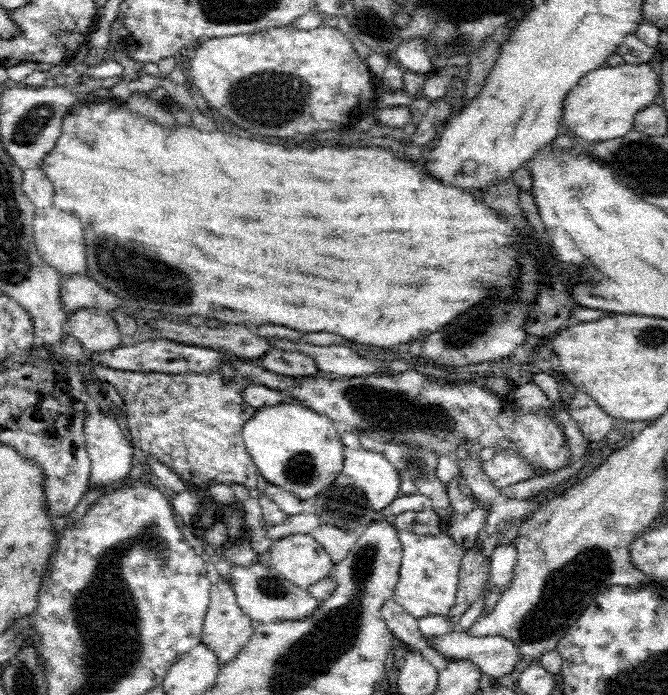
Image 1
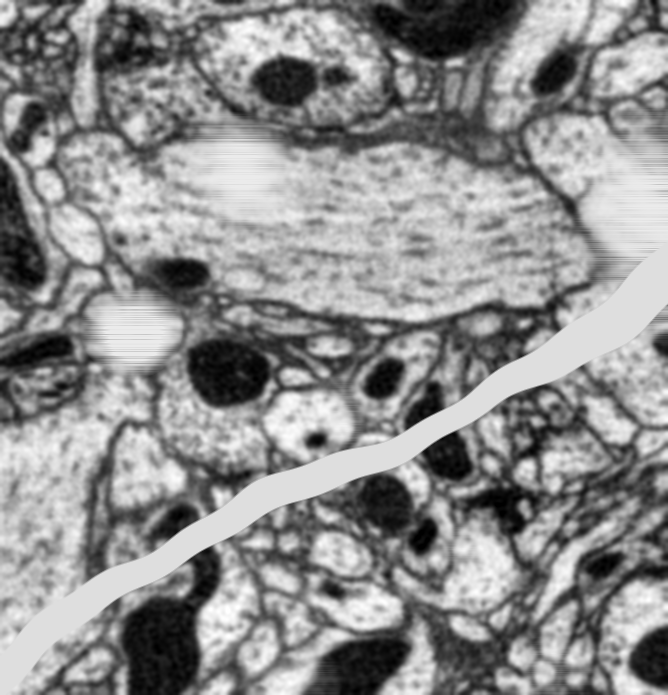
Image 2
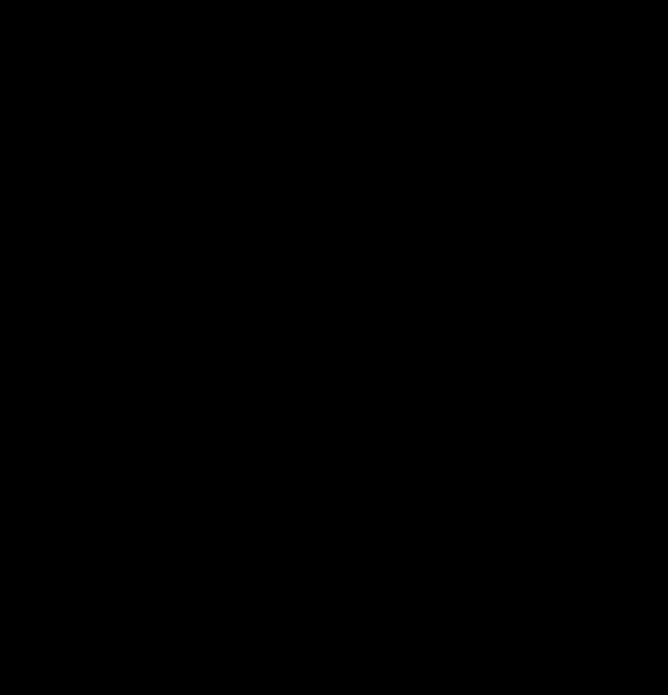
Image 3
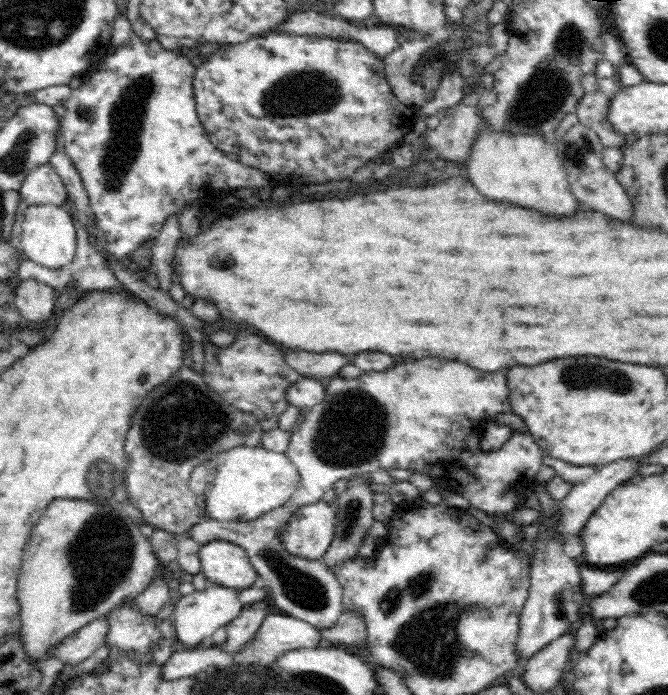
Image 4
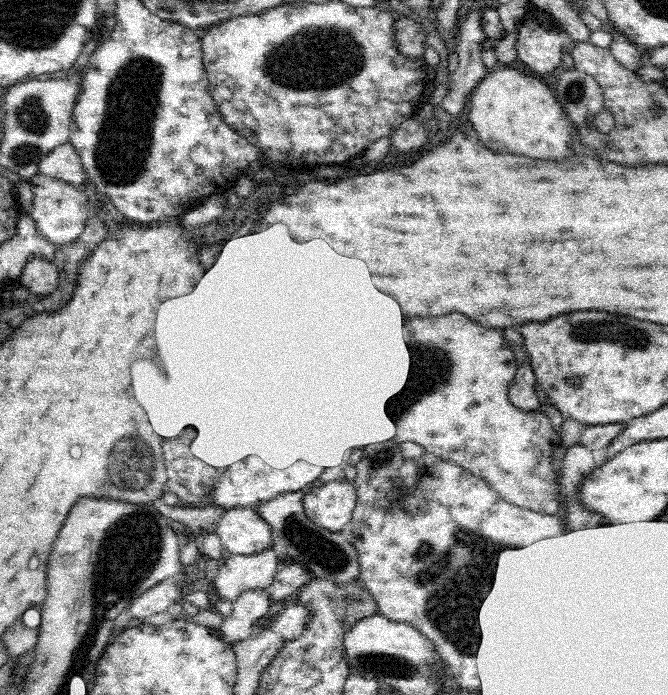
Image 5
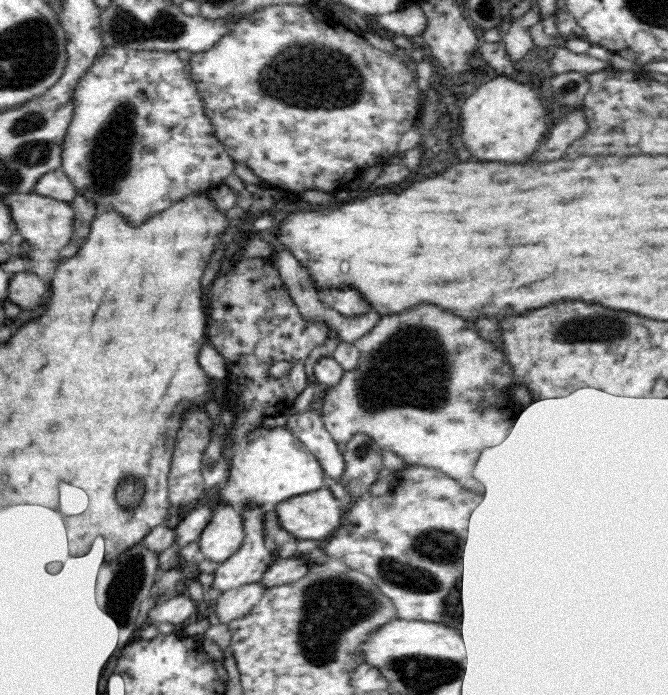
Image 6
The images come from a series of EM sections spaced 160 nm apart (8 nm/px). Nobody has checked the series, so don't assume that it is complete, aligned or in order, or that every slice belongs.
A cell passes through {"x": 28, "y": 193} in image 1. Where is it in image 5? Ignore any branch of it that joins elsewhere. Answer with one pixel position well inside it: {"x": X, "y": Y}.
{"x": 64, "y": 163}

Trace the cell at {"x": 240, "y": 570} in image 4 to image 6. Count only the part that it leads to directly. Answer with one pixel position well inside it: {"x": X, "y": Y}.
{"x": 223, "y": 536}

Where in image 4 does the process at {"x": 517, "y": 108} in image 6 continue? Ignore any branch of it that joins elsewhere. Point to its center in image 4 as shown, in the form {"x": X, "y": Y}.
{"x": 524, "y": 170}

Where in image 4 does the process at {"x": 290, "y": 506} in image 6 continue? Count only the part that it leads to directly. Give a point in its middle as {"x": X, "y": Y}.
{"x": 309, "y": 534}

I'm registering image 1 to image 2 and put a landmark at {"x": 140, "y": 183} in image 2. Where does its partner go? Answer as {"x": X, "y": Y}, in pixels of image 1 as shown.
{"x": 135, "y": 190}

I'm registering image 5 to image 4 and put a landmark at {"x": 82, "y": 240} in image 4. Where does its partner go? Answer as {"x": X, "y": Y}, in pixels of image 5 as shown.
{"x": 94, "y": 222}

